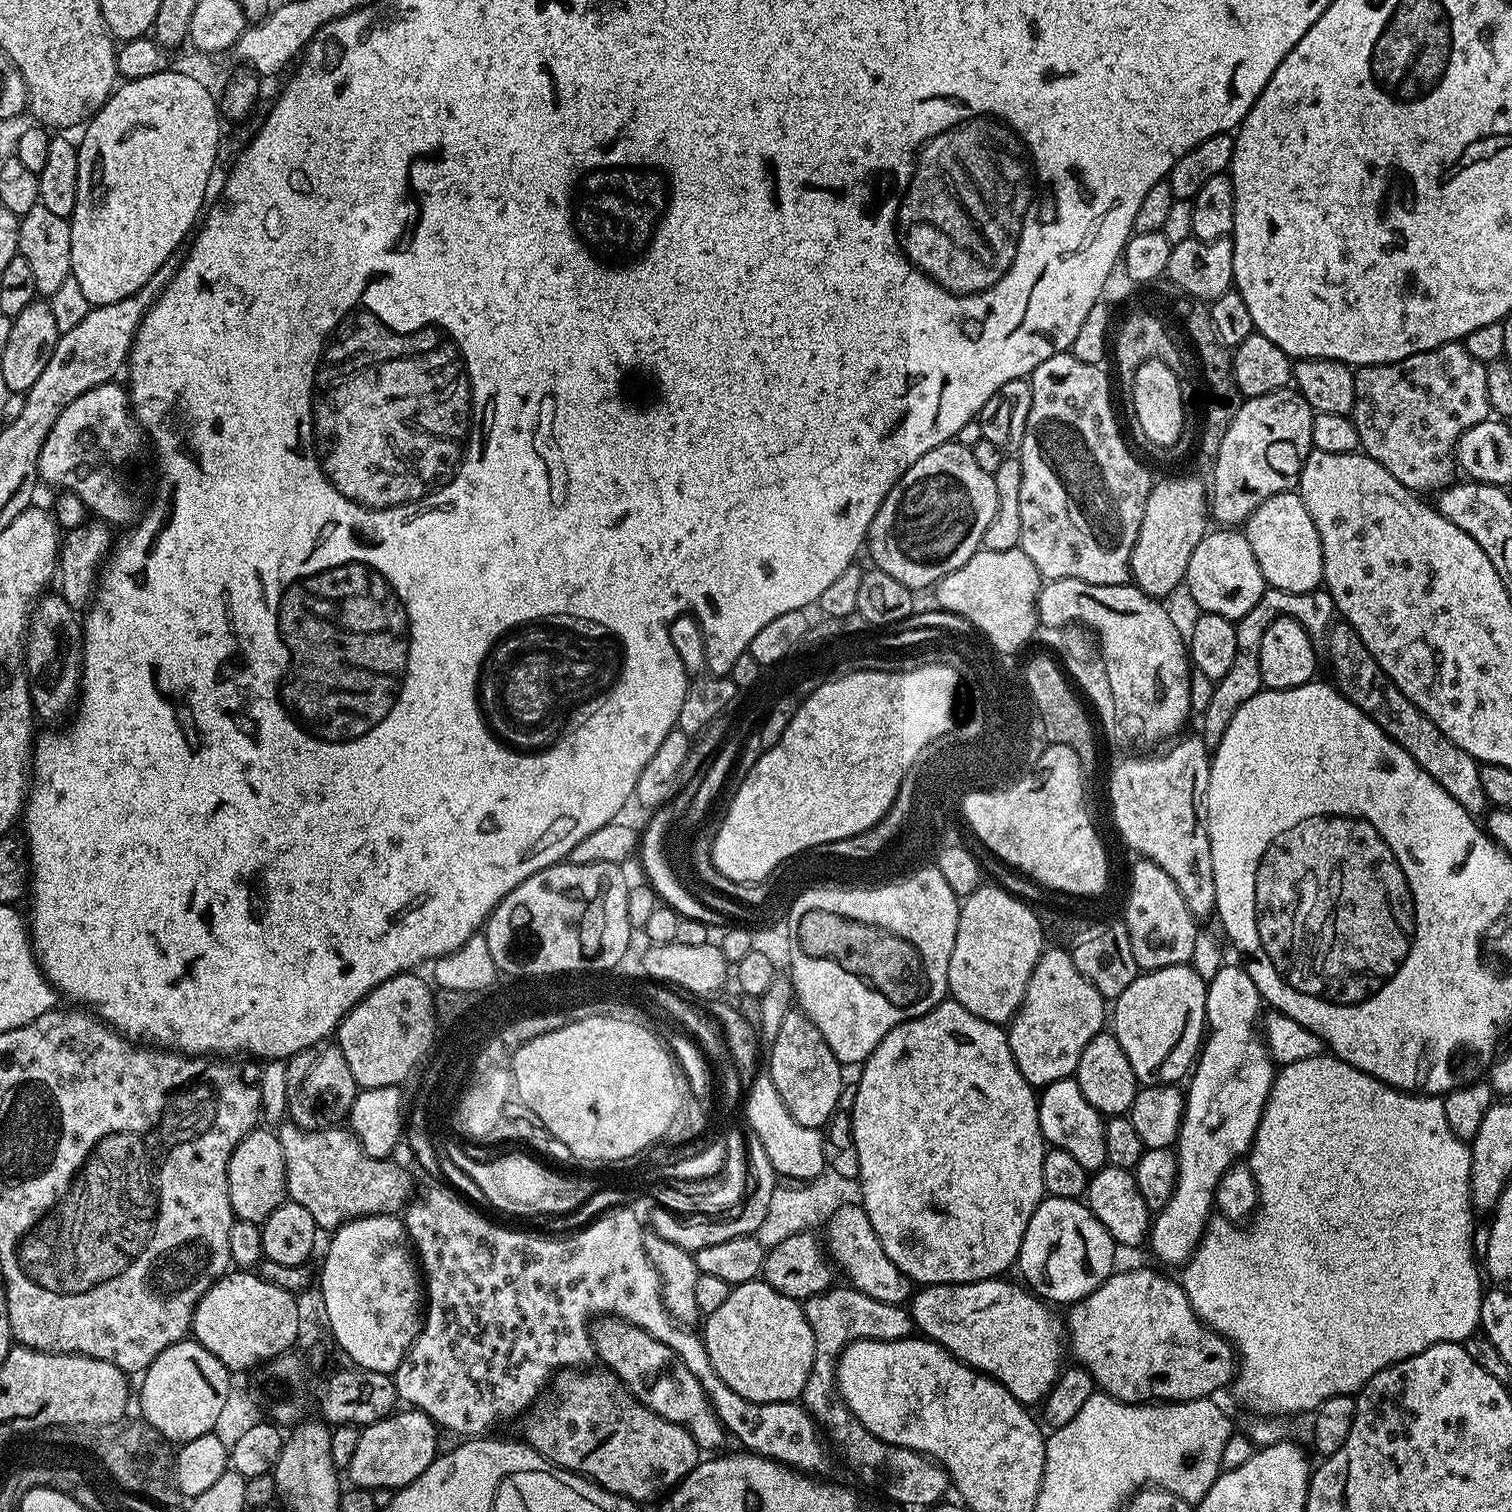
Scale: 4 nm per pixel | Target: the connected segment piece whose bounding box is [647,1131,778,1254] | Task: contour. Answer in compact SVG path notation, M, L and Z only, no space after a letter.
M751 1131L746 1136L746 1155L748 1158L750 1191L747 1193L742 1207L735 1213L735 1215L737 1214L736 1220L712 1218L707 1222L689 1222L687 1219L681 1218L677 1213L671 1212L668 1208L656 1206L653 1207L653 1212L648 1216L649 1221L647 1220L650 1228L650 1223L652 1223L651 1231L655 1235L666 1238L666 1242L674 1242L674 1246L682 1246L682 1250L693 1254L706 1246L714 1246L718 1242L730 1242L730 1238L755 1234L762 1222L765 1221L766 1212L770 1207L770 1198L773 1197L774 1190L778 1186L778 1177L774 1166L770 1166L770 1157L766 1155L766 1149L762 1147L762 1142L758 1142L758 1134Z

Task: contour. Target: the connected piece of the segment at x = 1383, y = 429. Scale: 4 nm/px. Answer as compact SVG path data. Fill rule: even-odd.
M1453 342L1451 344L1443 344L1429 352L1422 354L1414 354L1405 360L1399 360L1393 364L1366 364L1356 372L1356 381L1354 382L1354 406L1350 413L1356 422L1358 430L1358 438L1360 439L1360 448L1363 455L1376 460L1390 474L1394 474L1394 478L1398 478L1398 482L1402 482L1402 486L1412 489L1417 494L1425 494L1424 492L1435 493L1437 490L1443 490L1453 483L1454 477L1457 475L1458 465L1456 462L1456 443L1458 438L1466 430L1470 430L1470 426L1474 426L1478 422L1489 419L1490 409L1488 406L1488 394L1486 392L1486 370L1487 364L1478 362L1478 358L1474 358L1474 354L1470 354L1470 350L1466 350L1463 343Z

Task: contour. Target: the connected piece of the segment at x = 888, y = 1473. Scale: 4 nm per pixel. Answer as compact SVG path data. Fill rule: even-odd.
M834 1286L827 1292L812 1296L809 1300L803 1301L806 1322L810 1322L810 1330L814 1330L814 1366L810 1378L806 1378L806 1386L802 1390L800 1400L805 1410L811 1414L816 1421L817 1428L830 1441L834 1447L840 1451L840 1456L860 1475L860 1480L864 1484L873 1484L876 1488L881 1488L892 1500L897 1500L900 1504L913 1504L916 1508L935 1506L945 1499L944 1491L949 1491L950 1481L947 1472L936 1463L929 1460L927 1456L920 1455L919 1452L909 1448L899 1448L893 1444L887 1444L878 1439L846 1406L846 1402L840 1396L840 1391L836 1385L836 1364L843 1354L844 1348L848 1344L853 1344L855 1340L902 1340L911 1337L914 1332L914 1325L907 1307L890 1302L878 1302L878 1298L870 1298L862 1294L857 1288L851 1286Z

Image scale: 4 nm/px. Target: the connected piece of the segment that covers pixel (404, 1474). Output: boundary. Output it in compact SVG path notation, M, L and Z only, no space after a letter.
M397 1410L384 1420L367 1425L358 1438L354 1458L350 1458L346 1476L357 1488L405 1488L418 1478L434 1462L438 1455L436 1432L438 1425L425 1412Z

